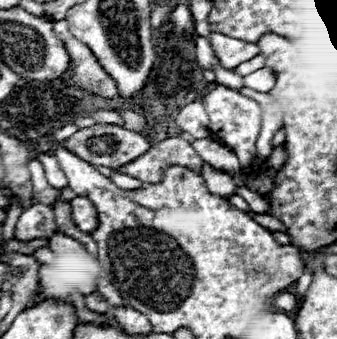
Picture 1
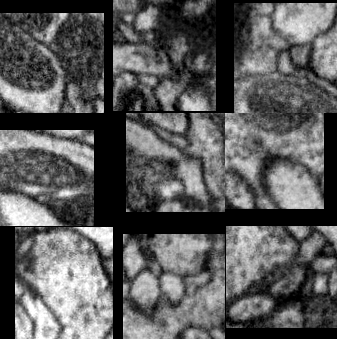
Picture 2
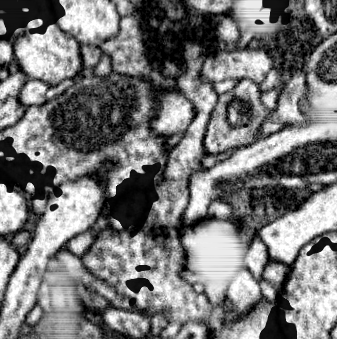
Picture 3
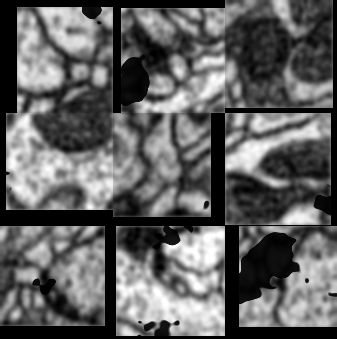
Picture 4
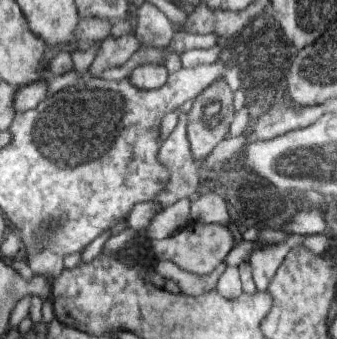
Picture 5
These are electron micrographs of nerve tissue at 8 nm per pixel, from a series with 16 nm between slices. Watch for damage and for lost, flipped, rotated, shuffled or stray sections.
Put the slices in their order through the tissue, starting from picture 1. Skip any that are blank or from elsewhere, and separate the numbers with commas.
1, 5, 4, 2, 3

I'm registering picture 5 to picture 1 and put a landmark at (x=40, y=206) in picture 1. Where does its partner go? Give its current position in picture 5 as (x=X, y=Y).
(x=168, y=36)

